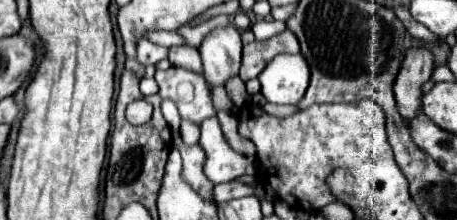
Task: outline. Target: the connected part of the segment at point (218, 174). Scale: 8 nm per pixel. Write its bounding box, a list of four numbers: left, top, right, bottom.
[199,117,257,185]

